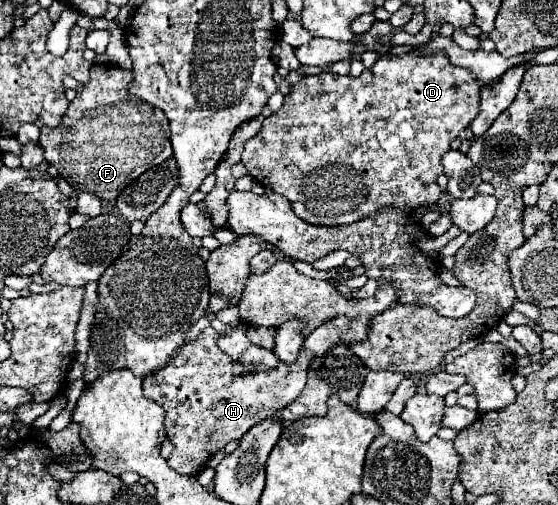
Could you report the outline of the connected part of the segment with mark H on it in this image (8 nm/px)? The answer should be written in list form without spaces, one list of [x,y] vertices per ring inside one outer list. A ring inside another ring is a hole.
[[[337,316],[305,338],[293,364],[279,362],[277,368],[253,368],[251,372],[243,372],[239,364],[219,350],[219,334],[213,328],[205,328],[193,342],[187,342],[167,368],[157,372],[157,376],[147,376],[143,380],[145,398],[161,404],[167,414],[167,438],[175,446],[169,458],[171,468],[181,475],[199,474],[207,466],[209,458],[225,444],[241,438],[249,426],[257,424],[257,420],[269,418],[273,410],[285,408],[293,402],[307,384],[307,366],[311,358],[337,346],[351,324],[351,318]]]

